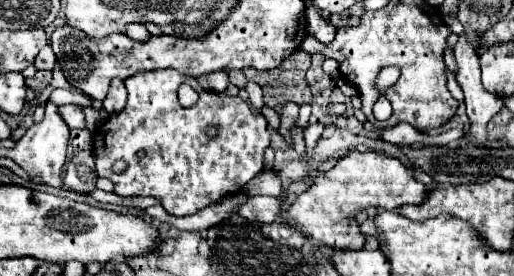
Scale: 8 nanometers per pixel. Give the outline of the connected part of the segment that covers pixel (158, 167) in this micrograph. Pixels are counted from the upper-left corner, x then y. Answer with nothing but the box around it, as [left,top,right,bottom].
[94,70,270,216]

